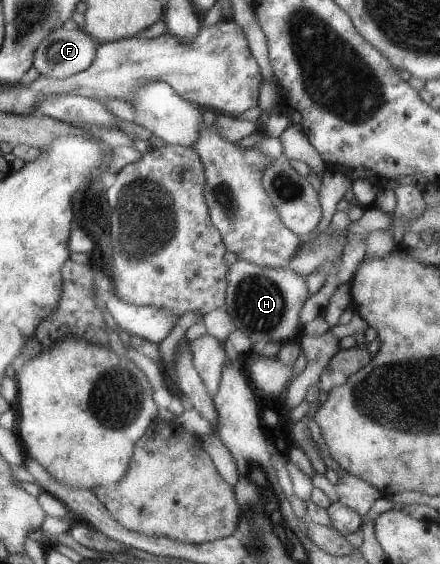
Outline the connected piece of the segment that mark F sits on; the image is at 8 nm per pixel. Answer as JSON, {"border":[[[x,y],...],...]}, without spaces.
{"border":[[[57,28],[38,43],[33,54],[32,66],[43,77],[71,77],[90,67],[97,44],[81,28]]]}

